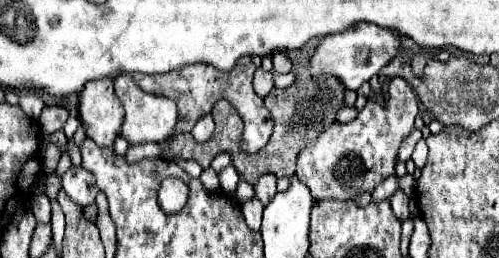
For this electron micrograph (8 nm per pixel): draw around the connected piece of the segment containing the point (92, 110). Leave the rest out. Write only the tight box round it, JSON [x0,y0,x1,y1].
[79,79,123,147]

